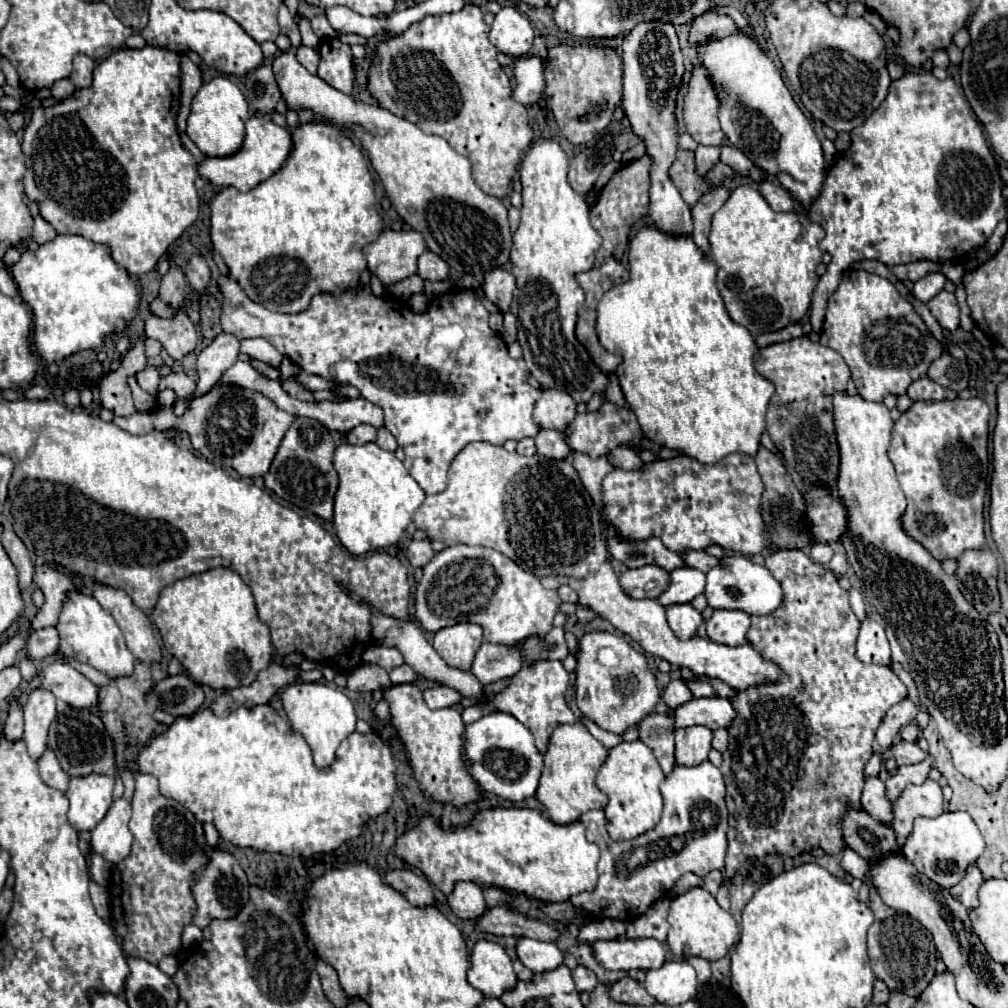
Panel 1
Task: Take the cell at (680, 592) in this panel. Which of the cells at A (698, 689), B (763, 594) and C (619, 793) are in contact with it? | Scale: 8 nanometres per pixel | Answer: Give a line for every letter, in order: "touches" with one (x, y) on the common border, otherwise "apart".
A: apart
B: touches (705, 583)
C: apart

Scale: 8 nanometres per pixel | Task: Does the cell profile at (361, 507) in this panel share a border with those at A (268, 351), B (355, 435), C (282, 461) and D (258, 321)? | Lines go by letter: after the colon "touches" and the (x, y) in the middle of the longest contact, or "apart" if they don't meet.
A: apart
B: touches (357, 444)
C: touches (338, 481)
D: touches (414, 478)

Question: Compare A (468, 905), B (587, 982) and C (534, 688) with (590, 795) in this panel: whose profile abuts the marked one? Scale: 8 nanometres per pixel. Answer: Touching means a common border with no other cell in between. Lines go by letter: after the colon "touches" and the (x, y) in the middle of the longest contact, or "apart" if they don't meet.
A: apart
B: apart
C: touches (553, 731)

